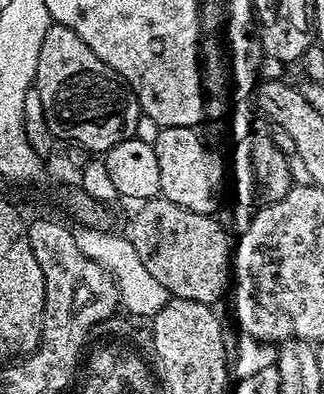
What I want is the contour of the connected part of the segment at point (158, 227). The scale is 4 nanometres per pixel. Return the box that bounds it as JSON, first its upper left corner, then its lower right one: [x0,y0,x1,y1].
[129,198,233,306]

